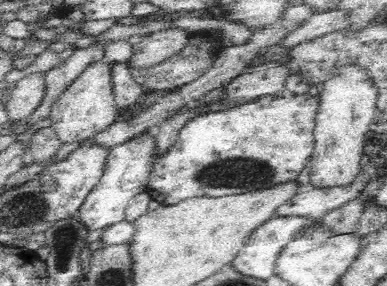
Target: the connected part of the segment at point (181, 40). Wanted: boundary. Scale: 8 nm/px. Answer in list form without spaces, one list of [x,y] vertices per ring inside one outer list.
[[[166,28],[152,32],[144,36],[140,43],[134,45],[136,54],[134,54],[134,57],[129,63],[135,68],[148,68],[148,66],[154,66],[154,64],[167,60],[170,56],[173,56],[173,54],[184,49],[191,42],[192,36],[192,33],[182,28]]]

